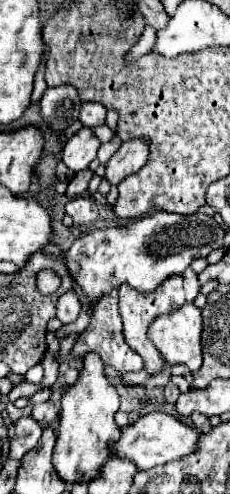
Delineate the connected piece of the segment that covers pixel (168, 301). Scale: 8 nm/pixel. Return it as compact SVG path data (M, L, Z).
M173 276L169 280L165 280L157 290L153 290L151 294L143 294L133 290L131 286L123 284L119 288L119 310L121 310L121 318L123 318L123 334L125 334L125 342L143 358L145 362L145 370L147 374L155 376L159 372L163 372L165 368L165 360L161 358L161 354L155 350L153 342L147 336L149 324L159 316L159 314L169 314L179 310L185 304L185 296L183 296L183 278L181 276Z

